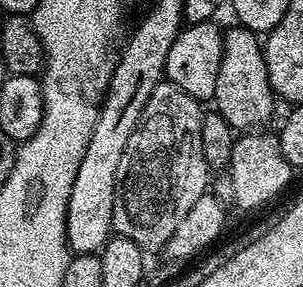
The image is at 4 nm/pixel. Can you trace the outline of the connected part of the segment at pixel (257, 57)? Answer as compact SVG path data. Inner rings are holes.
M234 26L223 34L223 57L221 71L217 73L217 90L213 101L214 111L220 112L236 130L259 130L271 120L275 112L277 97L271 88L267 63L263 57L260 37L248 28Z

